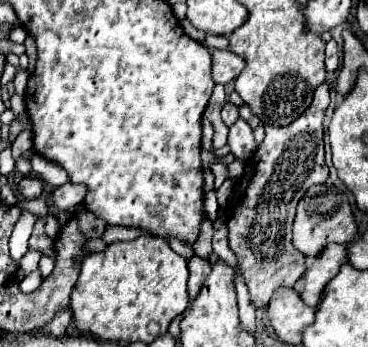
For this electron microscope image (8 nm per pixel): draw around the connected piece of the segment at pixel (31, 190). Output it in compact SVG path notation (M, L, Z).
M26 176L20 180L18 184L18 192L22 198L30 200L30 198L38 198L44 192L44 182L36 176Z

